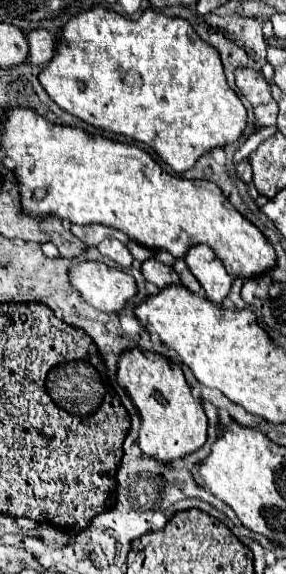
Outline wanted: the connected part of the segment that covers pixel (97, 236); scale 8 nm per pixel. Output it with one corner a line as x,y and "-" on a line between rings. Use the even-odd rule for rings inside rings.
88,224
88,226
72,226
72,234
86,242
86,246
98,246
104,238
118,238
120,242
128,242
128,236
124,232
118,232
116,228
108,228
102,224

